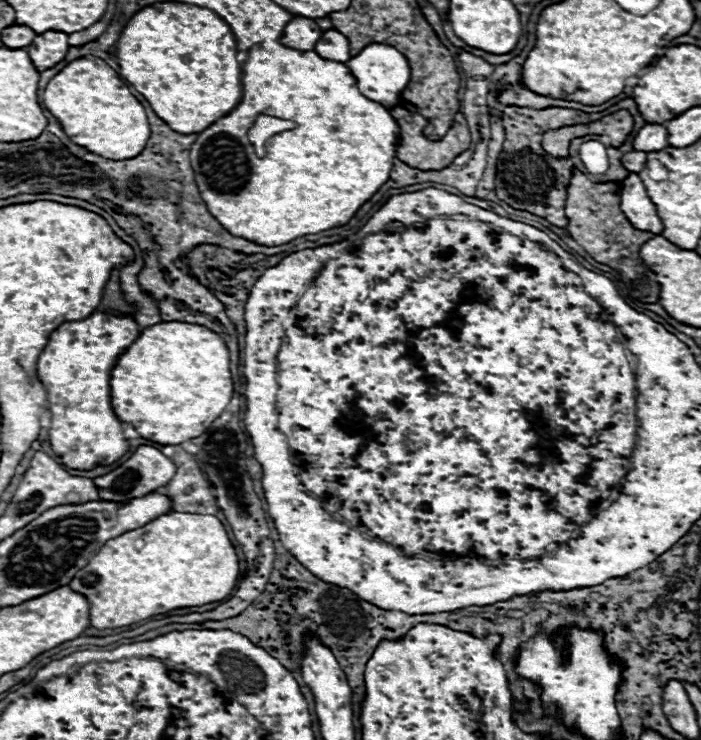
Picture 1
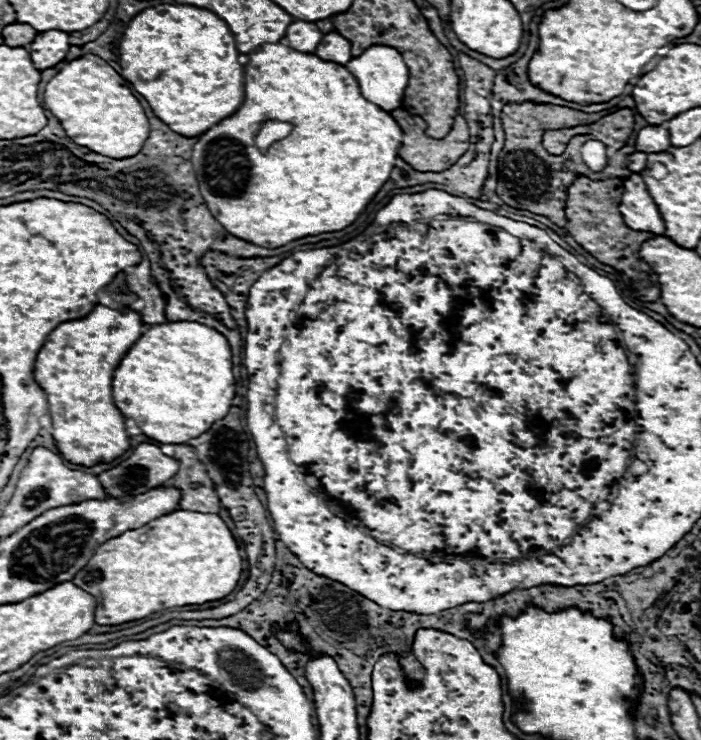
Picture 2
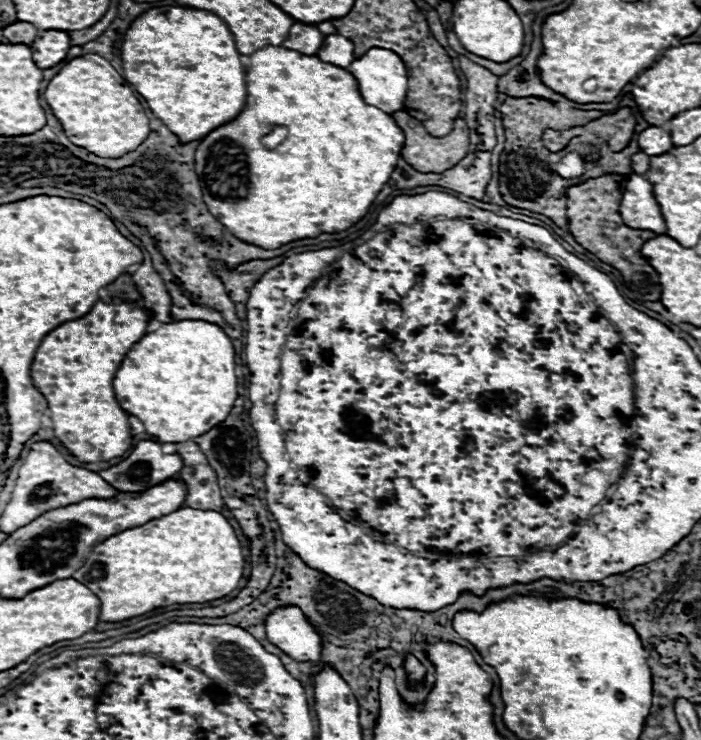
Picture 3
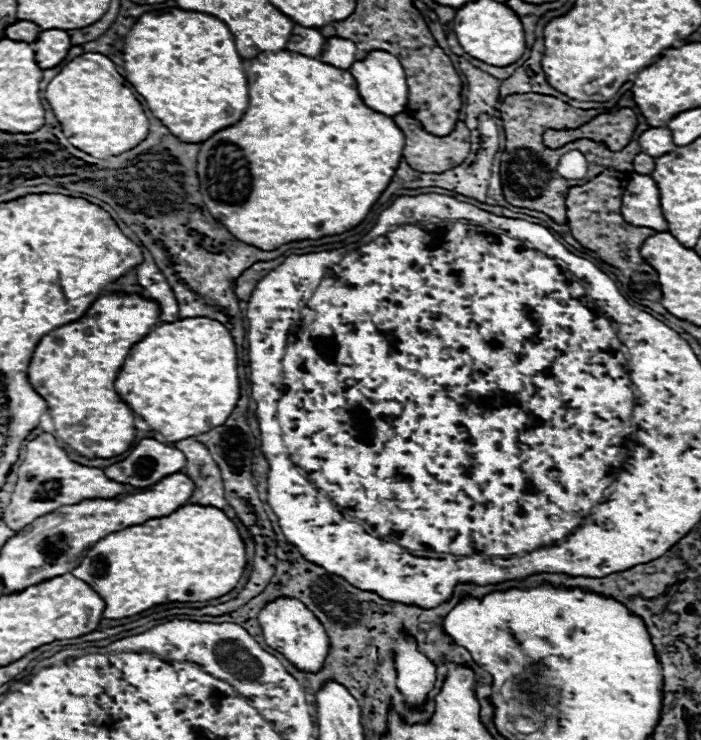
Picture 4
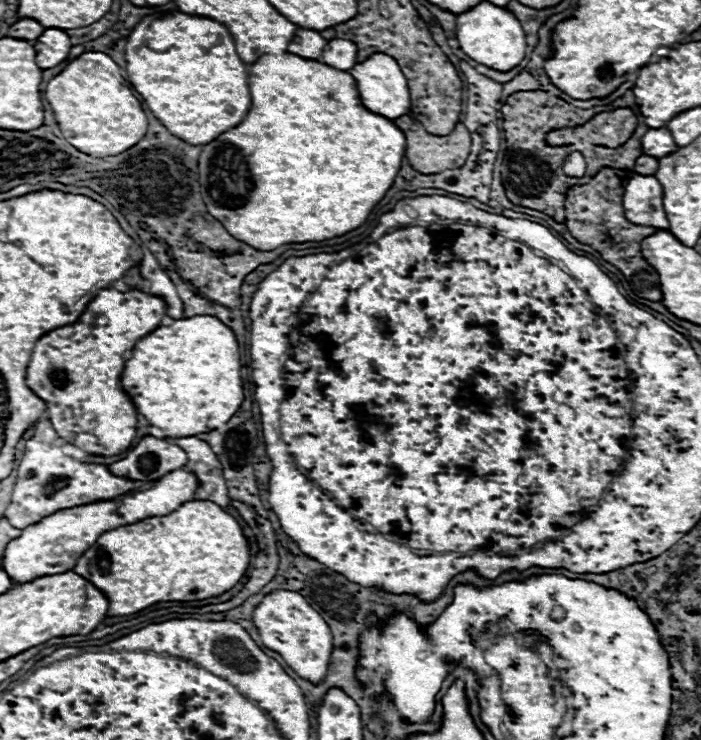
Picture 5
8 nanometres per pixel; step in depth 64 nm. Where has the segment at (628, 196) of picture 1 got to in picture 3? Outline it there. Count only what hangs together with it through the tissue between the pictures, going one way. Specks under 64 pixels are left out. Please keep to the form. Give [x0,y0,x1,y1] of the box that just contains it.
[620,174,666,234]

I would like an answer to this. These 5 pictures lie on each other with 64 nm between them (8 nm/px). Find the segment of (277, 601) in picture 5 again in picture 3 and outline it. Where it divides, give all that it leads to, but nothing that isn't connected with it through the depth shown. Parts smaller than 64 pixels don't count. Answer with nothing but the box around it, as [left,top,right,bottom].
[264,606,322,664]

